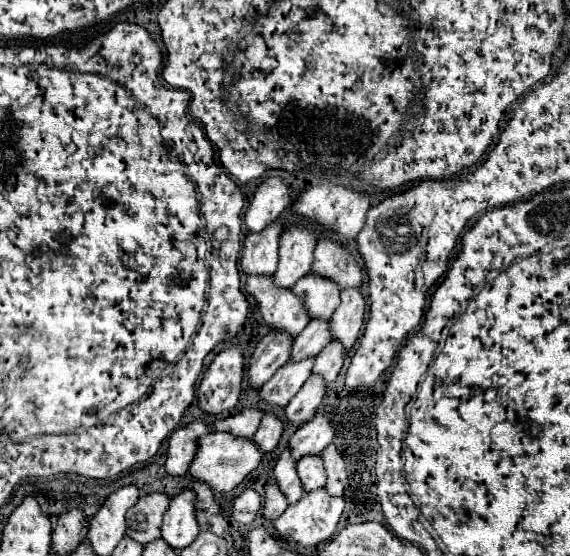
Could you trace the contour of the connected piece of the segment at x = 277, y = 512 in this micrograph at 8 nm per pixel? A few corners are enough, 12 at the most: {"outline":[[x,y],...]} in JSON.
{"outline":[[270,484],[264,516],[276,520],[288,508],[278,484]]}

